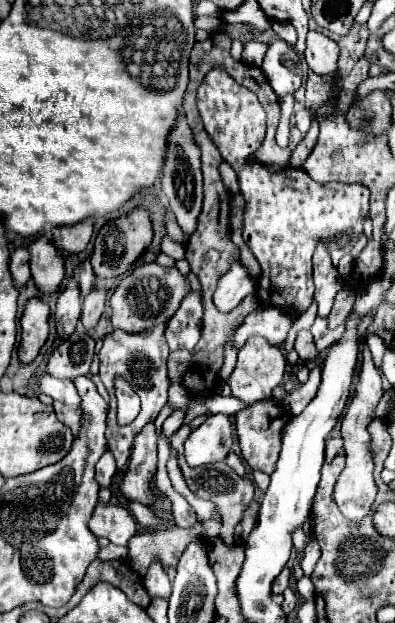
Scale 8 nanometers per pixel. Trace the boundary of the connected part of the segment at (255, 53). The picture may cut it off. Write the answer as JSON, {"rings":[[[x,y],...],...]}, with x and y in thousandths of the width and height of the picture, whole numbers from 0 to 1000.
{"rings":[[[628,66],[618,71],[618,82],[610,96],[620,101],[658,108],[671,91],[673,82],[673,69],[653,66]]]}

